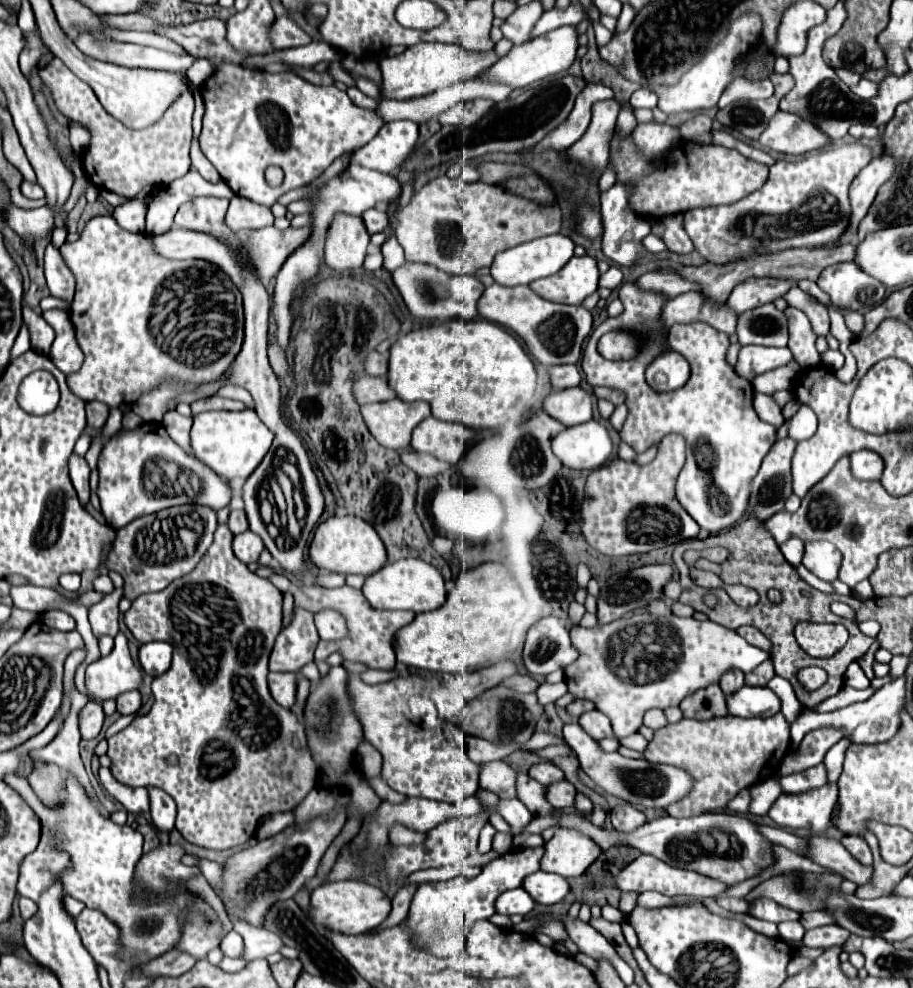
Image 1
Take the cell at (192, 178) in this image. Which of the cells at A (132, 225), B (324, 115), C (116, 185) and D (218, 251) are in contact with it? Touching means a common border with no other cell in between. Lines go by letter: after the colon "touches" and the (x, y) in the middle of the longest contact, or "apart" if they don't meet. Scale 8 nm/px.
A: touches (144, 218)
B: touches (228, 186)
C: touches (177, 178)
D: touches (161, 233)

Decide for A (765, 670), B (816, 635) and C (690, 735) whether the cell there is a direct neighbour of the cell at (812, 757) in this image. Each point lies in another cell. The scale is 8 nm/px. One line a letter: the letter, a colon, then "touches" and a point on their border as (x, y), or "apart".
A: apart
B: apart
C: touches (781, 761)

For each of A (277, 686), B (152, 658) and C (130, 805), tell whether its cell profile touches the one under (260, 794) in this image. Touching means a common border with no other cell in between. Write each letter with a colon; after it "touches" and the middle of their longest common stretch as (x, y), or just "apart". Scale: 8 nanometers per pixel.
A: touches (272, 696)
B: touches (171, 655)
C: touches (121, 782)

